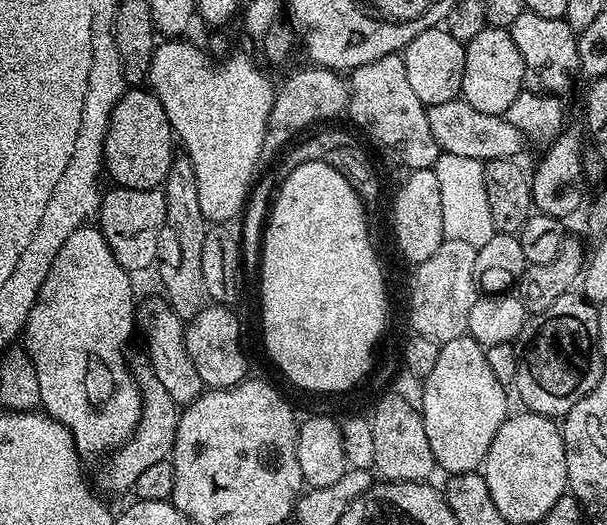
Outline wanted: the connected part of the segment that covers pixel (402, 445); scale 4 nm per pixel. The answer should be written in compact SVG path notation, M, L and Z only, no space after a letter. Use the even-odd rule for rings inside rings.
M395 392L384 395L376 404L373 414L370 414L375 441L375 471L383 475L385 481L429 481L432 472L436 470L434 455L428 444L427 431L419 411L404 396Z

